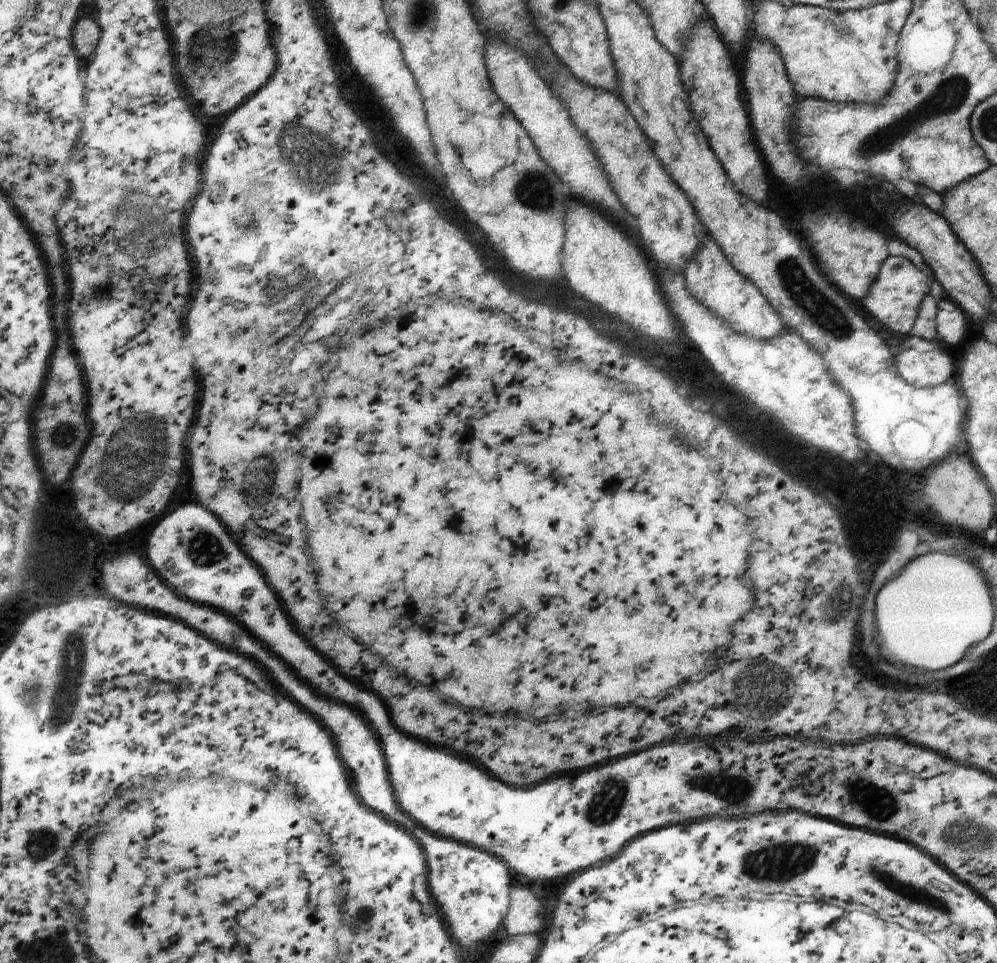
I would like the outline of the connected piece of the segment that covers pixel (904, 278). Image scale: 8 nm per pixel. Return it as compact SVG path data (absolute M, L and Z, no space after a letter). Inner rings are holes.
M889 254L874 282L867 288L867 293L856 304L860 304L862 310L870 312L871 316L880 320L892 332L909 334L917 319L922 299L929 294L930 285L926 274L918 270L911 261L905 257Z

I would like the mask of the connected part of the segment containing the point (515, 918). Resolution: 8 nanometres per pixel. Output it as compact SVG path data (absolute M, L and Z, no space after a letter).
M512 888L510 890L510 912L504 920L508 934L536 934L544 926L544 906L540 900L526 888Z

